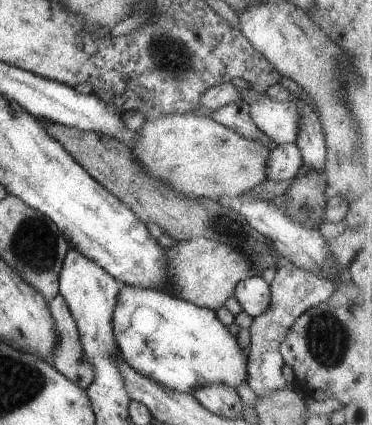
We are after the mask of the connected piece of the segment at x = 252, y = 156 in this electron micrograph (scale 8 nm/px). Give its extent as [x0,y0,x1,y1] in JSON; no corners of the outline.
[131,114,270,202]

